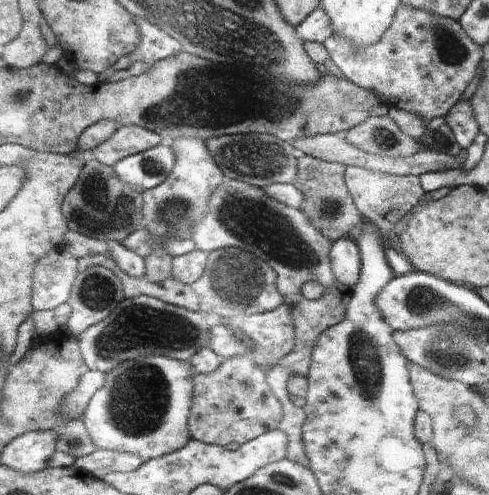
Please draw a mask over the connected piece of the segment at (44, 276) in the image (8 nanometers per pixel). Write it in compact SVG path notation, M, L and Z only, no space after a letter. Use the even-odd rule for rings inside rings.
M54 248L50 256L44 256L34 272L34 312L54 310L66 303L78 273L78 260L66 250Z

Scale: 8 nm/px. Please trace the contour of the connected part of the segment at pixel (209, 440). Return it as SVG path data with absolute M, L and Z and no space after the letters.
M244 354L240 358L227 358L221 361L218 370L210 374L194 373L193 388L194 402L190 404L190 416L188 416L188 428L190 436L206 444L220 444L228 446L232 442L244 444L253 438L260 436L266 430L274 430L280 426L282 420L282 404L266 384L264 372L258 368L252 354Z

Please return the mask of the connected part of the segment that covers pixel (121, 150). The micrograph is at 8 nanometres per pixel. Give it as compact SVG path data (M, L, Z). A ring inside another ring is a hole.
M121 125L108 140L94 148L93 156L102 164L111 167L120 159L154 148L157 142L154 132L146 128Z

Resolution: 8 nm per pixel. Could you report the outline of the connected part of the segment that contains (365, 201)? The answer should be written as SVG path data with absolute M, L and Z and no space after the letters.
M346 165L343 177L350 197L355 203L359 214L363 216L365 221L372 222L384 234L382 241L385 246L390 246L400 252L398 237L389 236L387 233L424 196L425 190L420 184L419 176L393 175L390 173L369 171L362 167L355 167L354 165Z

